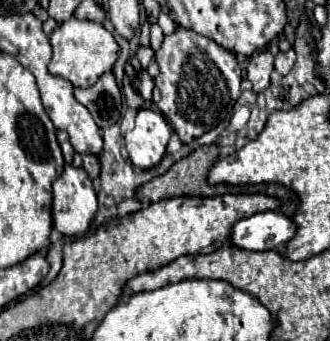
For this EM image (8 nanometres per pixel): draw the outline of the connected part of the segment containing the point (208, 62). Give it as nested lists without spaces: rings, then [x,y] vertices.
[[[177,27],[163,39],[161,49],[155,51],[155,59],[159,75],[155,77],[153,105],[171,121],[183,143],[191,143],[229,117],[241,95],[241,67],[233,51],[223,49],[213,39],[197,35],[191,29]]]

